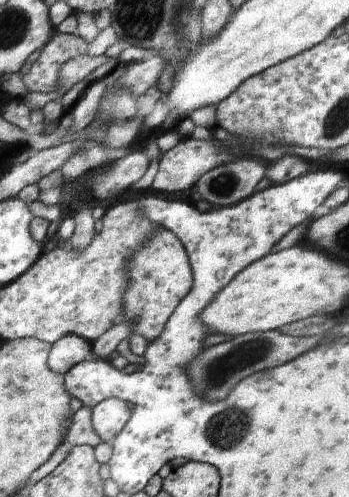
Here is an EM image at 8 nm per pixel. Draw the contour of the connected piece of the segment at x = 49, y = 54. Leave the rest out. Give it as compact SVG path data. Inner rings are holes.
M56 32L44 45L42 53L30 67L27 74L22 74L22 83L26 95L34 91L49 93L58 86L58 73L68 60L84 57L87 54L87 43L76 34Z

